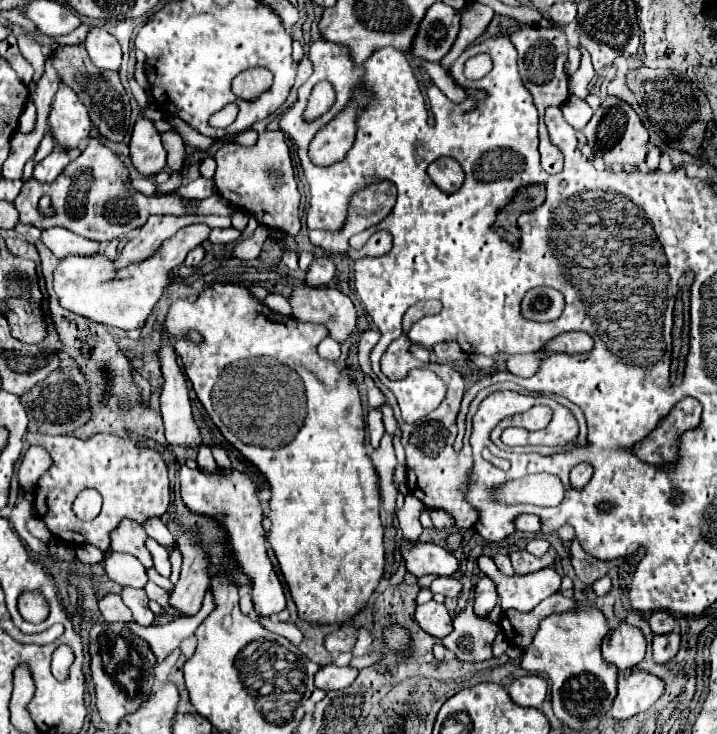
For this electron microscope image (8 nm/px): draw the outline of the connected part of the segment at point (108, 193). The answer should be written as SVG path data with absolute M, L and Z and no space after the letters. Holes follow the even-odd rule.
M93 138L89 142L85 152L81 152L73 162L69 162L69 166L57 176L57 180L53 180L49 184L41 184L39 180L29 178L27 182L23 182L21 194L15 198L15 206L21 214L23 224L31 224L39 230L61 226L61 228L67 228L67 230L83 236L83 238L95 240L95 242L109 242L113 238L127 236L133 228L143 226L151 214L219 214L219 216L231 216L235 212L235 206L229 206L229 202L225 202L225 198L221 198L219 194L213 194L211 198L201 202L201 206L197 206L197 210L193 212L193 210L185 210L185 206L181 206L181 202L177 202L177 198L173 198L173 194L145 196L145 194L137 192L131 186L127 166L119 160L117 154L113 154L97 138ZM41 196L51 198L51 202L57 210L55 216L43 218L37 212L37 202Z

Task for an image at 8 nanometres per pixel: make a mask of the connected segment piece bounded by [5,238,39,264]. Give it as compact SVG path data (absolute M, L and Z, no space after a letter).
M7 238L5 242L7 242L7 248L15 248L15 256L31 258L31 260L35 260L35 262L39 264L37 248L35 248L31 242L27 242L27 240L23 240L23 238Z

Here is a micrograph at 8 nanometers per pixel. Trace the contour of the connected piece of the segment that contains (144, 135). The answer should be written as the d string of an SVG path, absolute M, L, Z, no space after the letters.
M145 116L137 118L129 148L133 166L145 176L153 176L167 166L167 152L161 144L161 134L157 132L153 120Z

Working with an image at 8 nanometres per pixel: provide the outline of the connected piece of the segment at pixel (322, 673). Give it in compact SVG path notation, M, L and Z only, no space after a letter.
M327 664L315 674L315 686L321 690L341 690L351 686L357 674L359 674L357 668L351 668L351 666L339 668L335 664Z

